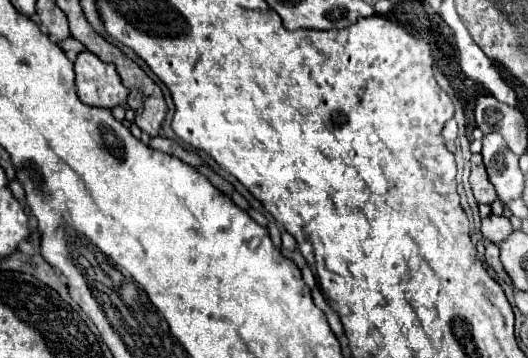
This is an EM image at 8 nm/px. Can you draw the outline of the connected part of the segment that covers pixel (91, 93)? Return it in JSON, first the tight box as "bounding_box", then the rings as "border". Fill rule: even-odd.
{"bounding_box":[74,51,128,109],"border":[[[82,51],[74,61],[74,71],[78,97],[82,103],[104,109],[112,109],[116,105],[126,103],[128,91],[122,85],[112,63],[104,63],[94,53]]]}

